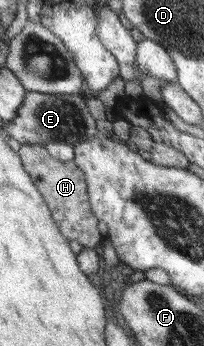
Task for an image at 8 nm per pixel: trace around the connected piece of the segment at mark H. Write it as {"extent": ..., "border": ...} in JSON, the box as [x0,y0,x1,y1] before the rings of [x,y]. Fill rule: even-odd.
{"extent":[19,143,104,249],"border":[[[35,143],[21,145],[19,157],[23,169],[34,178],[35,187],[48,204],[53,221],[61,230],[63,237],[77,240],[83,247],[92,249],[95,249],[99,243],[102,244],[104,237],[98,230],[99,220],[94,216],[90,205],[89,182],[74,160],[69,162],[56,160],[43,145]]]}

